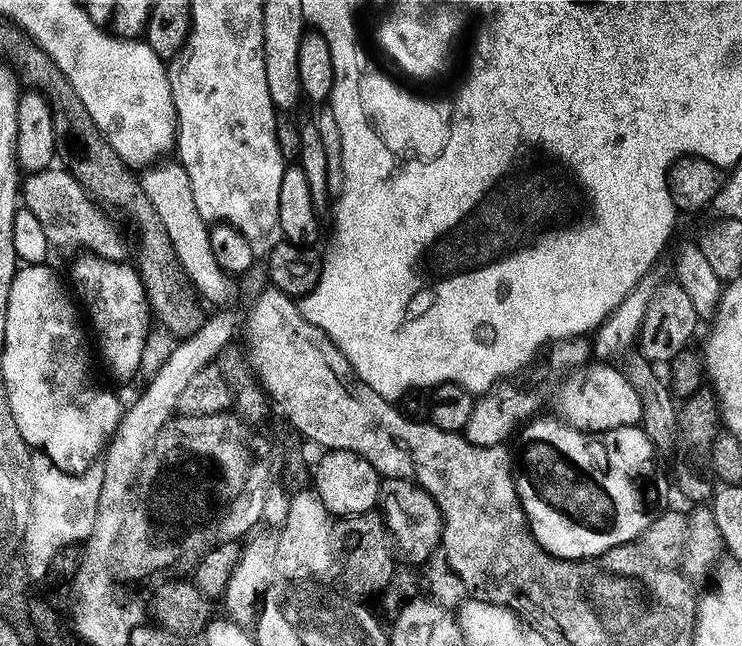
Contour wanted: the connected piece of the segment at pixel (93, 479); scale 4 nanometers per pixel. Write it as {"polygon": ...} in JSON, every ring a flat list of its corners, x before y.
{"polygon":[[42,450,29,455,32,480,32,514,30,524,35,536,54,548,79,545,93,537,97,520,100,489,104,482,103,467,93,466,85,472,73,474,57,467,51,456]]}

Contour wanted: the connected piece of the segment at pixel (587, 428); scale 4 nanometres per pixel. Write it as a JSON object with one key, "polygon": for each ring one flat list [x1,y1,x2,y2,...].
{"polygon":[[588,362,572,369,558,385,556,396,559,419,581,432,605,432,622,426,641,423,639,395,627,381,623,371,612,362]]}

